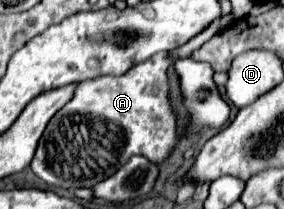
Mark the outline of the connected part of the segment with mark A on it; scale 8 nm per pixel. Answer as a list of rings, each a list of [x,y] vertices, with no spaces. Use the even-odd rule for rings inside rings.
[[[163,52],[131,66],[123,76],[99,76],[77,84],[71,104],[47,124],[31,162],[31,170],[49,186],[67,190],[93,188],[115,174],[131,156],[145,156],[151,164],[167,162],[179,144],[177,114],[169,102],[167,68],[173,58]]]

